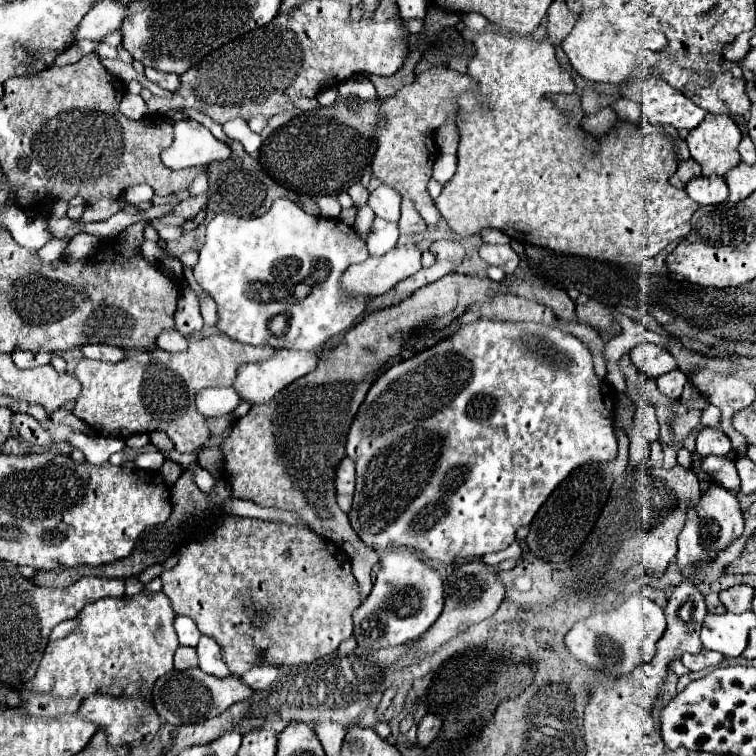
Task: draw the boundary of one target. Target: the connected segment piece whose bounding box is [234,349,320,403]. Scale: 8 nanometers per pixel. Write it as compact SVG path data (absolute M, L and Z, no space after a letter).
M278 349L272 359L264 363L248 363L238 369L238 377L234 381L234 389L240 393L242 399L250 403L268 403L280 389L294 383L296 379L312 373L318 365L320 357L310 351L292 351L292 349Z

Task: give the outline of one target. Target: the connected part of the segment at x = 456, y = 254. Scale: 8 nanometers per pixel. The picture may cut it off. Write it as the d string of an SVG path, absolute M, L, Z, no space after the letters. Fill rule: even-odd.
M436 241L430 247L430 253L440 261L440 259L464 259L466 251L460 243L454 241Z

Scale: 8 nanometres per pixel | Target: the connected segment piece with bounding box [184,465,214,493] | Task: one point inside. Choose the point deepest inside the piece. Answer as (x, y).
(201, 477)

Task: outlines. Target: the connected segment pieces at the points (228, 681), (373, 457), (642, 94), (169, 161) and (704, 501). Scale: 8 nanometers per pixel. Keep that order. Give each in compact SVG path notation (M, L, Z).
M196 667L188 671L170 671L164 677L160 677L160 681L156 681L156 685L152 687L152 701L154 701L154 709L158 711L164 723L190 725L190 723L200 723L204 719L220 715L230 705L248 699L252 693L254 691L244 687L244 683L238 677L230 675L226 679L218 679L202 673Z
M478 319L460 327L452 337L440 341L428 351L418 353L416 357L402 361L390 367L368 391L362 407L356 413L356 419L348 433L346 455L356 463L356 493L350 523L358 537L372 549L386 549L388 545L396 547L414 547L428 555L436 567L450 565L454 557L482 557L486 553L496 553L506 549L514 539L516 531L522 525L528 525L548 495L556 485L576 467L594 461L606 463L616 457L616 437L612 431L612 407L604 401L602 381L594 373L592 355L588 347L570 333L560 331L558 327L542 323L514 323L514 321L496 321L496 319Z
M636 73L636 77L632 81L626 81L622 85L622 95L626 99L636 99L642 109L644 109L644 121L650 125L674 125L676 129L694 129L698 123L702 123L702 119L706 117L708 111L700 109L692 99L688 99L684 93L680 93L678 89L670 87L664 79L658 77L648 77L648 73Z
M184 119L174 123L174 141L162 151L160 157L168 169L202 167L212 161L228 159L230 149L198 121Z
M708 483L706 491L702 493L698 505L694 509L688 509L686 513L686 527L678 537L678 555L676 561L680 569L684 569L690 563L714 559L728 543L738 539L744 529L744 515L740 509L740 503L734 493L724 491L720 483Z

